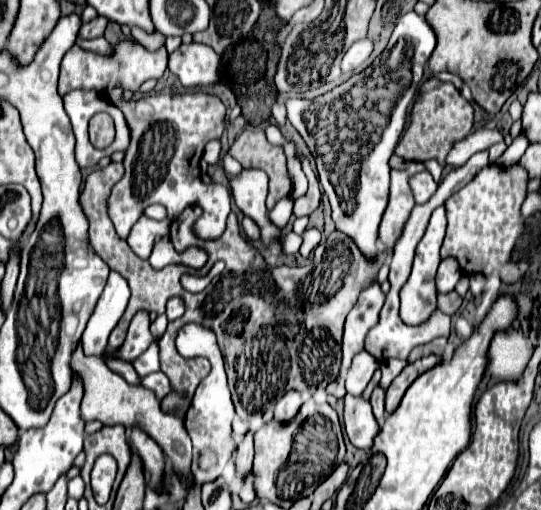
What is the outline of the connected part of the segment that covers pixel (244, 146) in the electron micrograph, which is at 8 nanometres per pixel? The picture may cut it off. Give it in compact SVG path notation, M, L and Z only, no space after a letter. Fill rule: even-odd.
M246 128L236 142L230 146L230 154L242 164L242 166L256 166L268 174L270 188L278 192L268 192L266 206L272 208L278 200L286 198L290 192L284 192L290 188L290 176L286 170L286 156L282 148L272 146L266 140L264 128Z

